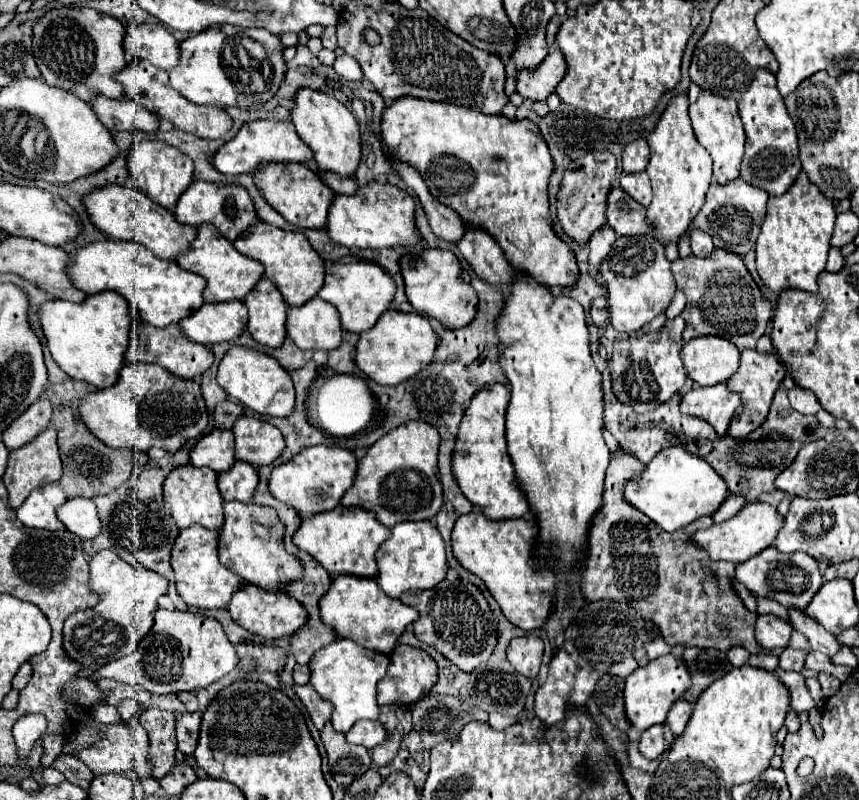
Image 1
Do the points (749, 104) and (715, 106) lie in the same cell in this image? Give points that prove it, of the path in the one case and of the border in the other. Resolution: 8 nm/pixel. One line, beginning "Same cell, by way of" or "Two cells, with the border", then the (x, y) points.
Two cells, with the border (737, 100), (738, 113), (740, 119), (742, 120), (745, 131), (745, 151), (743, 159), (741, 160), (740, 176)

